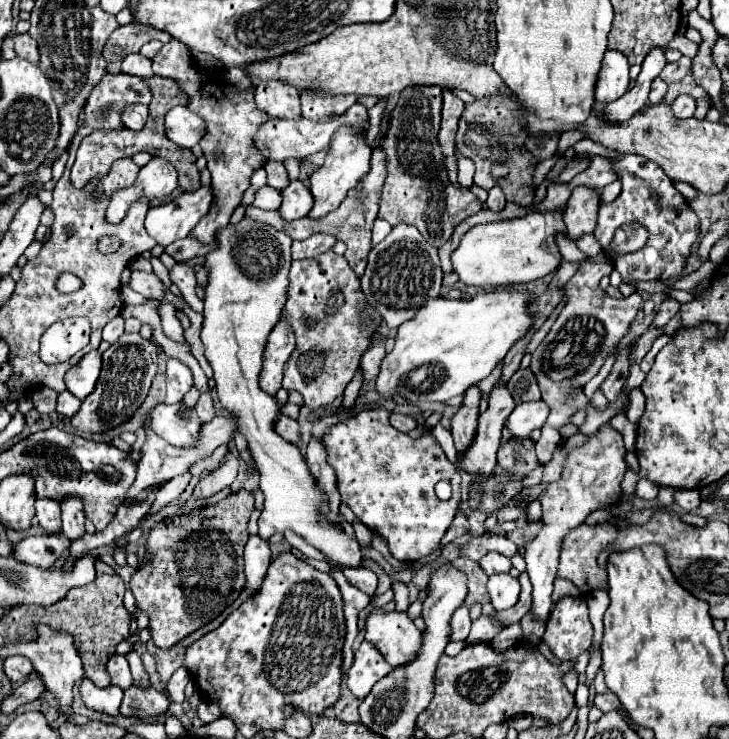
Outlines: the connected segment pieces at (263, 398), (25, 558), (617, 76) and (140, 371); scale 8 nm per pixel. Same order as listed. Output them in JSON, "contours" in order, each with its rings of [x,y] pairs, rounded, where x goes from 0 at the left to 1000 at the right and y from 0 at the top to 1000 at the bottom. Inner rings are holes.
{"contours":[[[[336,294],[298,313],[295,329],[298,337],[287,340],[278,356],[287,372],[278,405],[276,461],[281,467],[281,486],[292,499],[298,537],[306,553],[322,567],[325,583],[336,589],[358,648],[355,659],[364,670],[364,686],[355,700],[355,724],[369,729],[380,719],[402,719],[443,746],[457,762],[492,767],[498,748],[487,724],[449,705],[451,678],[407,602],[380,589],[377,570],[383,545],[355,521],[366,456],[383,434],[394,405],[402,323],[366,302]]],[[[43,724],[18,740],[18,756],[51,770],[70,770],[73,762],[95,743],[95,732],[81,724]]],[[[833,66],[822,101],[819,101],[819,112],[816,112],[816,134],[819,139],[838,139],[846,131],[852,131],[860,123],[863,115],[863,85],[860,77]]],[[[169,451],[141,478],[141,499],[128,532],[111,545],[111,553],[97,564],[100,578],[108,583],[144,583],[158,575],[171,572],[185,553],[202,537],[210,510],[215,507],[215,475],[218,470],[210,461],[199,461],[193,453]]]]}

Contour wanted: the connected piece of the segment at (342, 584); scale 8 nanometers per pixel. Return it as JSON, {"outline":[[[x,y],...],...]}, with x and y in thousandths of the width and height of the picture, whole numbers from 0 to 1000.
{"outline":[[[468,773],[451,774],[451,778],[461,786],[472,815],[472,835],[476,857],[471,874],[471,915],[475,916],[477,907],[484,897],[483,873],[492,855],[491,831],[508,816],[509,809],[483,793]]]}

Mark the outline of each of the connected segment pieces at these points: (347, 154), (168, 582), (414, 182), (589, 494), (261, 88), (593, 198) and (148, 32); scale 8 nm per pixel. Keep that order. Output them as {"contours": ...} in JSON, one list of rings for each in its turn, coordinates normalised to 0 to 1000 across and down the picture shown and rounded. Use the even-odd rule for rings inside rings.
{"contours":[[[[468,175],[462,185],[457,185],[451,210],[446,221],[427,237],[427,264],[432,269],[429,283],[424,286],[424,296],[443,296],[449,288],[465,280],[465,275],[473,269],[476,258],[490,250],[490,245],[506,231],[506,215],[509,215],[509,199],[501,194],[501,185],[490,185],[487,180],[479,180],[479,175]]],[[[336,662],[311,670],[300,681],[289,681],[273,689],[262,689],[251,697],[237,697],[207,713],[202,724],[199,746],[207,751],[202,765],[196,765],[180,783],[180,800],[188,813],[188,824],[204,835],[204,857],[215,876],[232,878],[276,846],[292,840],[309,821],[314,821],[336,794],[336,762],[333,743],[342,729],[339,708],[347,691],[347,670]]],[[[569,115],[550,123],[550,131],[536,153],[536,172],[528,188],[528,207],[531,207],[531,242],[525,250],[523,272],[520,272],[520,294],[534,299],[536,304],[561,302],[575,310],[586,329],[605,334],[621,315],[621,310],[643,291],[660,283],[660,272],[649,264],[646,256],[624,253],[610,229],[610,210],[602,196],[602,164],[605,164],[605,126],[608,120],[599,115]]],[[[827,575],[816,589],[808,591],[808,597],[791,608],[786,608],[775,624],[770,648],[756,654],[750,664],[739,670],[742,683],[745,683],[745,700],[742,705],[748,713],[739,719],[731,735],[720,740],[720,762],[723,762],[723,775],[731,789],[731,819],[728,819],[728,832],[739,843],[750,843],[756,821],[759,821],[759,786],[764,781],[764,762],[767,762],[767,740],[781,721],[781,716],[797,710],[802,700],[824,686],[841,683],[849,670],[852,670],[852,648],[860,635],[857,629],[857,605],[855,605],[855,591]]],[[[369,107],[350,118],[350,139],[369,158],[407,161],[413,158],[410,147],[410,123],[383,107]]],[[[789,253],[772,286],[778,321],[783,326],[791,326],[797,318],[813,315],[819,304],[819,286],[822,286],[822,261],[808,253]]],[[[180,28],[163,39],[155,42],[155,50],[150,50],[150,61],[144,61],[144,80],[147,83],[166,83],[177,72],[188,72],[193,61],[204,55],[221,55],[229,58],[235,47],[229,42],[218,42],[213,37],[202,37],[199,31]]]]}

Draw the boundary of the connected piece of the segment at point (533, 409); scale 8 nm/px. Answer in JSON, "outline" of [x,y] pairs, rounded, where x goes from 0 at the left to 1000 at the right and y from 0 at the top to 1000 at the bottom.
{"outline":[[[742,540],[712,545],[701,556],[701,562],[693,567],[693,578],[701,583],[701,589],[723,594],[731,581],[737,581],[748,572],[750,559],[753,559],[753,551]]]}

